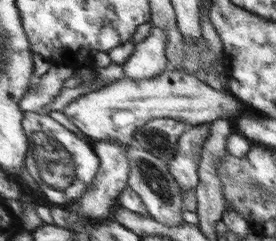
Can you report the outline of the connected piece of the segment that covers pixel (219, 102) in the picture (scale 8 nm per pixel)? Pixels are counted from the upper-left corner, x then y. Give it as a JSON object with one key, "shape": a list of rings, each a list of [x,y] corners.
{"shape":[[[164,71],[151,80],[123,78],[113,81],[71,101],[63,114],[79,128],[88,141],[117,141],[135,146],[134,134],[146,122],[157,117],[169,117],[187,123],[190,127],[212,124],[220,118],[239,118],[257,112],[239,100],[229,90],[215,90],[196,76],[182,72]]]}

